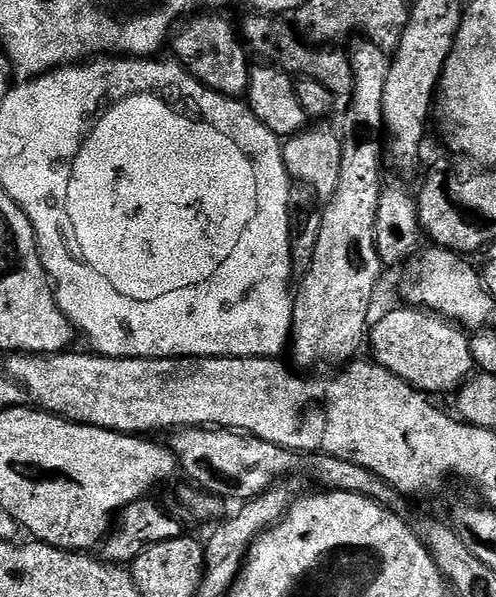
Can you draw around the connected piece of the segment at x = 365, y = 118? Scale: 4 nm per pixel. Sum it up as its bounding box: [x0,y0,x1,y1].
[292,35,391,370]

